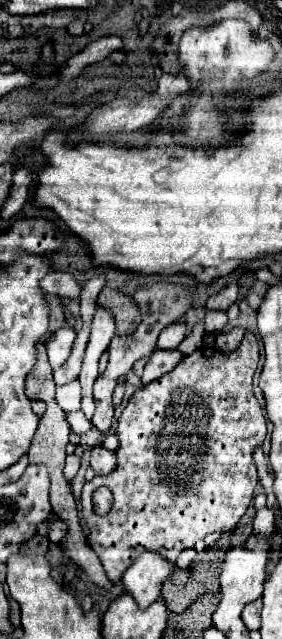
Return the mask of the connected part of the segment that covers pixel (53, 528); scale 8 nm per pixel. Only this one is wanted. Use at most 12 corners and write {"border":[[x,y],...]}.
{"border":[[52,514],[50,522],[48,538],[50,542],[60,544],[66,534],[66,524],[60,518],[52,520]]}

